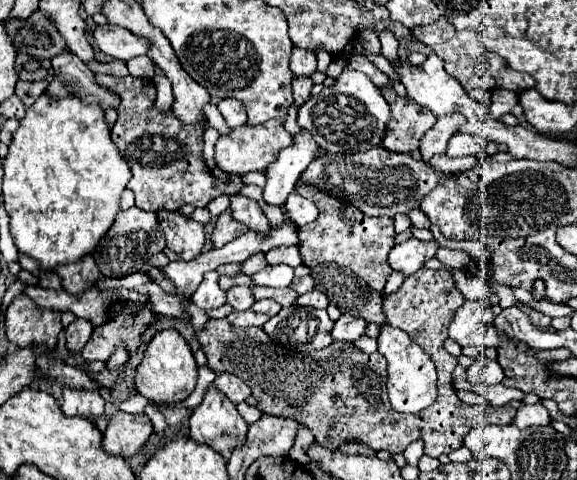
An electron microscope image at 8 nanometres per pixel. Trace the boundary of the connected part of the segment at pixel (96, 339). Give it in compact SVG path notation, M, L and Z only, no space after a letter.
M147 310L147 314L139 314L139 318L113 318L107 322L107 326L97 326L91 334L91 340L83 346L81 354L85 360L109 360L113 350L119 344L127 346L127 352L133 356L137 346L141 344L141 334L143 330L153 324L153 314Z

